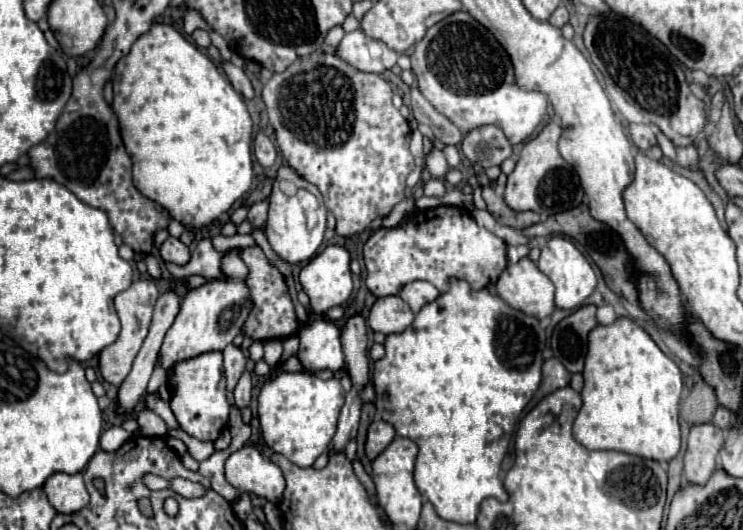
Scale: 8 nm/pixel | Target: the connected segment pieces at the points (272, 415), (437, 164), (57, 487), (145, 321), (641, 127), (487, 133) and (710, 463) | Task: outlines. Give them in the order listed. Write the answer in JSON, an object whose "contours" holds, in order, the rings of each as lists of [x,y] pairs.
{"contours":[[[[279,372],[273,380],[267,380],[257,396],[257,410],[261,432],[269,448],[283,454],[297,466],[311,466],[321,456],[337,426],[339,412],[345,404],[345,390],[339,380],[321,380],[311,374],[287,374]]],[[[433,148],[433,150],[427,154],[425,166],[427,166],[427,170],[431,172],[431,176],[435,176],[435,178],[443,178],[445,172],[449,170],[449,164],[447,164],[443,152],[437,150],[437,148]]],[[[53,474],[43,484],[43,490],[59,514],[75,514],[89,504],[89,494],[81,474]]],[[[135,280],[125,292],[119,292],[115,296],[115,310],[117,310],[117,316],[121,320],[121,334],[111,346],[103,348],[99,354],[99,368],[101,368],[103,378],[109,384],[121,386],[123,380],[127,378],[127,374],[131,372],[133,360],[139,354],[139,348],[141,348],[141,344],[149,332],[155,300],[157,300],[157,286],[153,280]]],[[[629,124],[629,138],[643,152],[649,152],[653,146],[657,146],[655,130],[647,124]]],[[[479,126],[465,134],[461,152],[483,168],[497,166],[505,160],[505,134],[497,126]]],[[[713,424],[691,428],[685,452],[685,482],[705,486],[717,468],[717,456],[725,446],[725,432]]]]}

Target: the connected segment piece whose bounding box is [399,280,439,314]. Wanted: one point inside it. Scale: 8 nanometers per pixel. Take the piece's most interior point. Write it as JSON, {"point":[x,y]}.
{"point":[417,294]}

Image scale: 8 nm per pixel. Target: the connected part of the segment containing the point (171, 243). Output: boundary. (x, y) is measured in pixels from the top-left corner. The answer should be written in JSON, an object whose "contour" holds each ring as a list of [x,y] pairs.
{"contour":[[[169,236],[161,248],[159,248],[159,254],[165,262],[173,262],[173,264],[179,264],[179,266],[185,266],[189,262],[189,250],[183,242],[179,242],[177,238]]]}

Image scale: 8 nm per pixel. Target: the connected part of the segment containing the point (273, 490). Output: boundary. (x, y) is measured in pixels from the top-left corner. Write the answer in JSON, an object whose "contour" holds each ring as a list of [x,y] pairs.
{"contour":[[[243,446],[227,458],[225,478],[239,492],[251,492],[269,502],[283,500],[285,478],[281,468],[255,446]]]}

